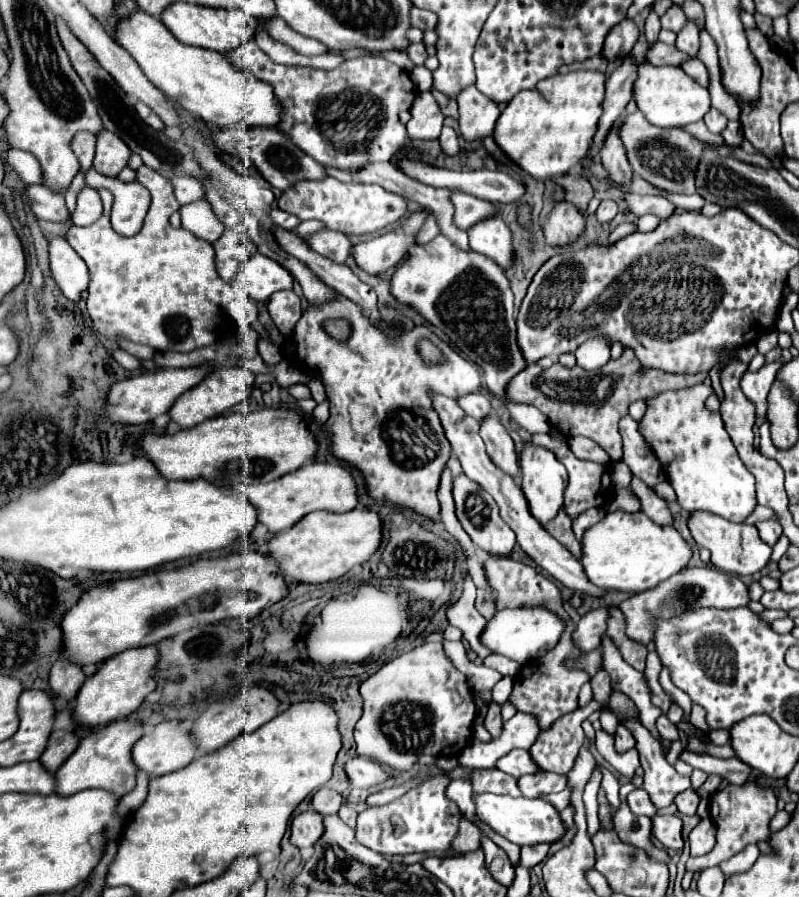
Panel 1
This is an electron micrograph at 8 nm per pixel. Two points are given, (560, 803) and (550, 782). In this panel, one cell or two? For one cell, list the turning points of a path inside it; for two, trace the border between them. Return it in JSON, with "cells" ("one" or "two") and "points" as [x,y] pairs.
{"cells":"two","points":[[543,798],[547,795],[561,792],[566,788],[566,786],[568,786]]}

